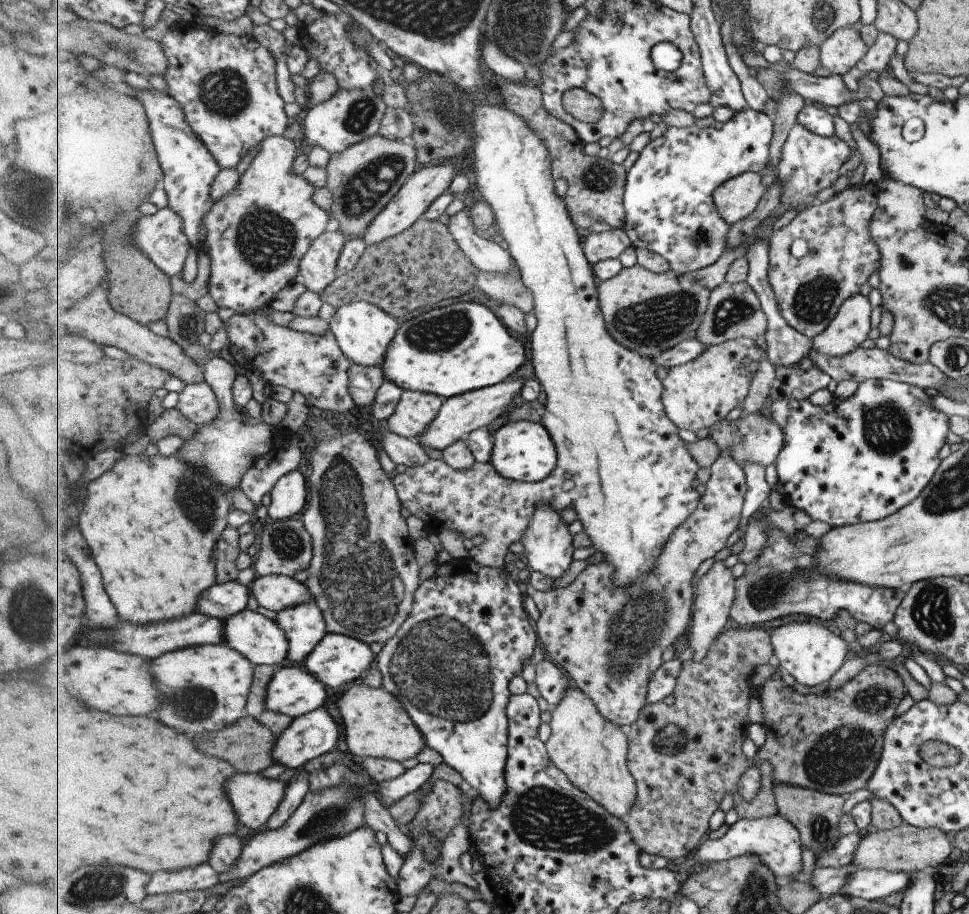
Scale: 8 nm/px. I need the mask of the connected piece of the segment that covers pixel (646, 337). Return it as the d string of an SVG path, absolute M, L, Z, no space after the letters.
M753 240L741 244L737 250L729 250L729 252L723 253L723 256L715 264L696 270L694 273L680 273L673 269L669 270L669 272L655 273L645 266L636 264L632 267L624 268L617 276L609 280L600 281L598 284L599 300L603 316L606 318L609 334L617 342L627 346L629 350L642 354L643 358L655 357L665 352L665 350L677 346L680 342L687 339L695 339L708 310L711 292L715 290L716 286L726 281L729 267L737 258L745 257L751 242Z

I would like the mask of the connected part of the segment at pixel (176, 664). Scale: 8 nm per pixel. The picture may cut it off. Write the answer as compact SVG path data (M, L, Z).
M225 642L217 645L213 644L185 648L178 651L168 652L167 654L163 654L163 656L158 656L152 660L151 672L153 672L153 676L155 676L155 682L157 682L159 692L161 692L161 698L163 698L163 708L159 710L159 718L161 718L167 726L173 726L173 728L177 728L177 730L185 730L189 736L195 736L195 734L199 734L201 730L205 730L205 732L209 733L217 733L218 731L225 730L227 726L234 725L241 721L243 717L247 716L245 705L248 703L251 688L253 688L255 682L255 664L246 656L243 656L238 650L233 650L233 648Z

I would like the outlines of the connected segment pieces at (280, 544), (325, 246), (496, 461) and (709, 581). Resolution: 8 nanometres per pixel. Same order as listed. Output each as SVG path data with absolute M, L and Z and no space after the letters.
M300 515L290 516L287 520L266 520L258 523L255 532L260 541L259 556L254 562L258 576L277 574L295 577L301 570L310 568L311 561L314 560L314 542Z
M335 226L315 238L300 265L300 275L307 290L321 295L335 282L338 277L338 262L346 244L347 236Z
M510 420L493 434L493 456L490 463L505 478L536 483L554 472L557 466L557 448L551 440L550 431L542 423Z
M724 561L714 562L697 582L693 624L688 631L688 647L693 650L692 659L697 662L703 662L707 658L715 642L733 625L730 612L738 597L738 578L731 574L732 568L725 566Z

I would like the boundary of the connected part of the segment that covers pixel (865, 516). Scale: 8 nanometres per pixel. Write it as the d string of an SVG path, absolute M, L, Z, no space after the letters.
M867 379L860 382L855 392L848 398L843 400L833 398L829 404L824 406L812 404L808 398L805 400L781 398L781 400L772 402L769 414L787 432L786 448L782 450L781 457L776 464L782 493L789 503L805 512L812 520L823 521L831 526L831 528L878 521L909 504L927 486L927 482L931 480L933 473L937 470L937 466L940 463L938 452L941 446L945 444L945 436L949 432L947 426L948 416L938 412L931 406L931 397L927 396L924 390L915 388L915 386L909 386L909 384L903 384L903 382L893 382L891 379Z

